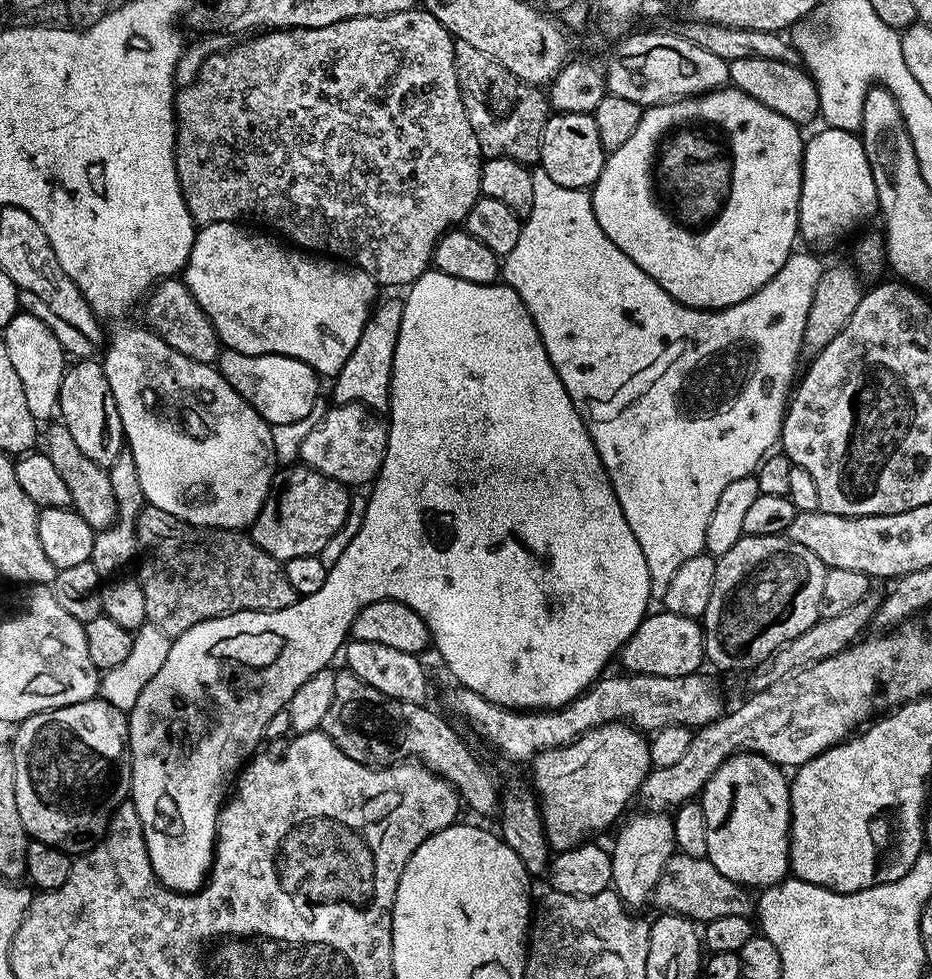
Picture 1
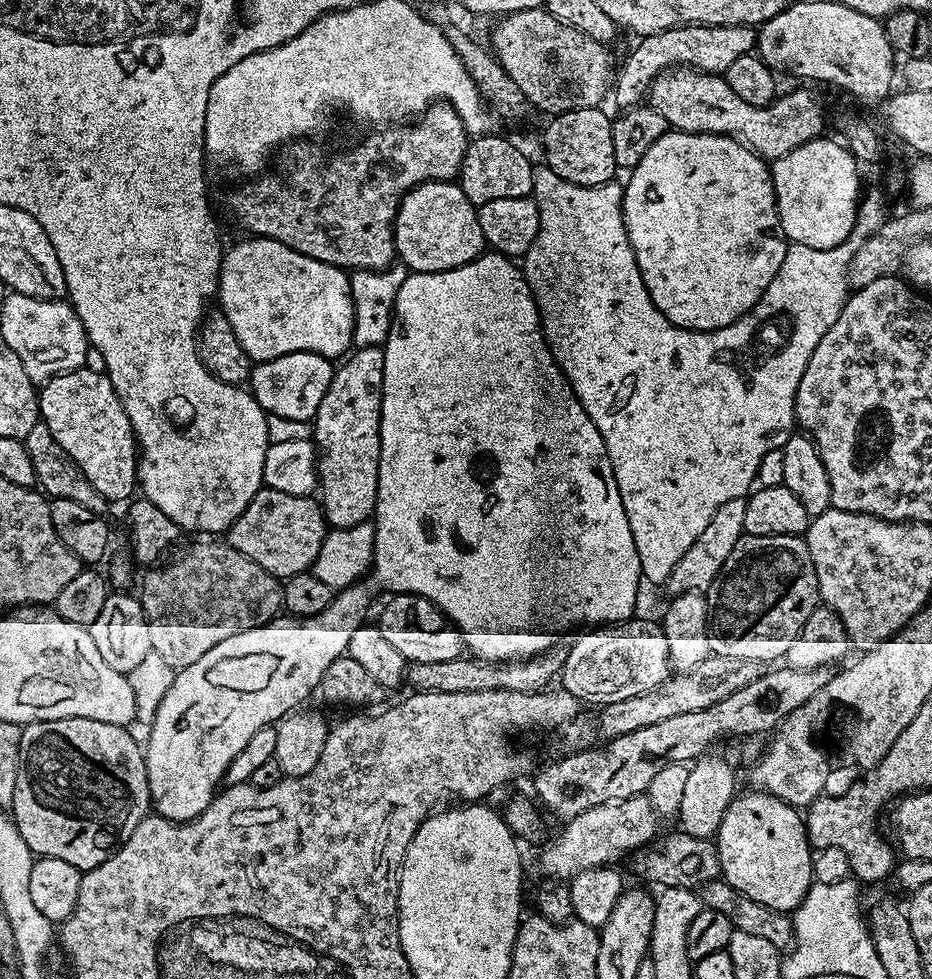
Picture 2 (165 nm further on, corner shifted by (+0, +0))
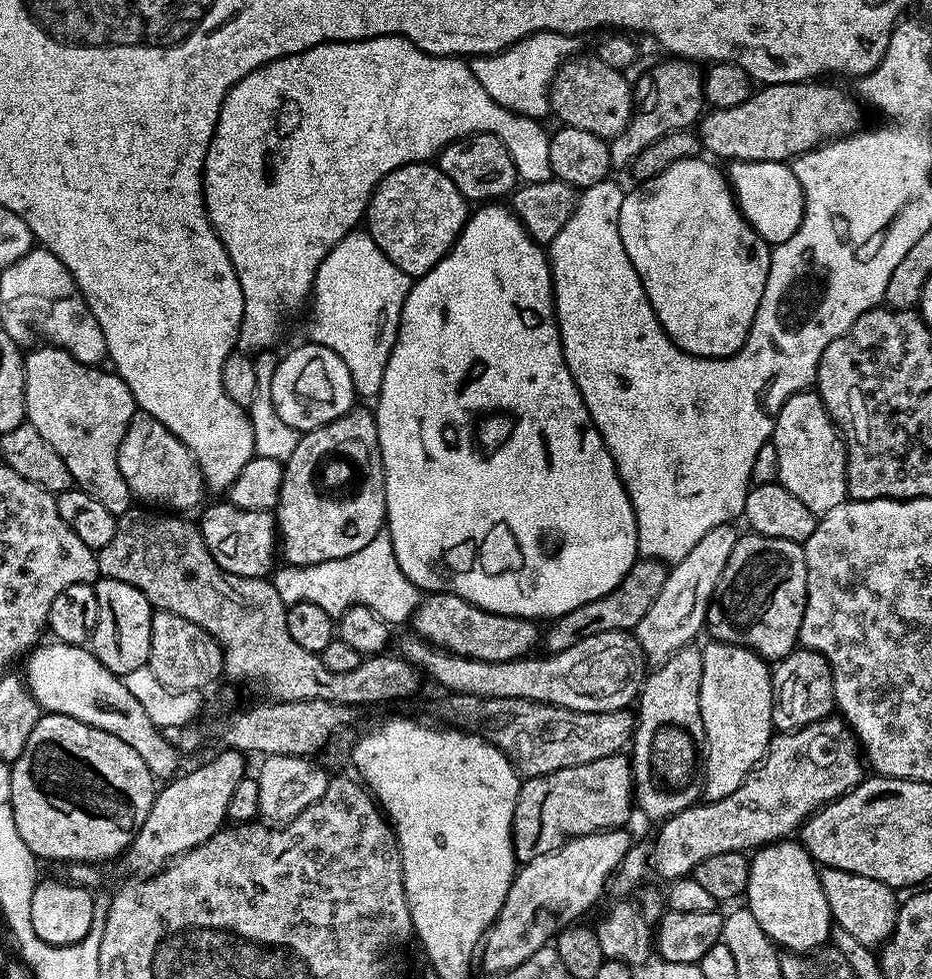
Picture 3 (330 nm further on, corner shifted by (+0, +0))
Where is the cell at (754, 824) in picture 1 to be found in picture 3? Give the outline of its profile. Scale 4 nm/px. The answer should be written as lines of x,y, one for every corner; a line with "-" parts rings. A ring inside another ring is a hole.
795,839
777,840
755,849
751,853
748,861
746,906
754,914
754,918
758,918
758,926
762,926
762,930
766,930
766,934
772,939
773,944
781,949
807,954
829,943
834,921
828,899
822,890
818,865
803,843
797,842

